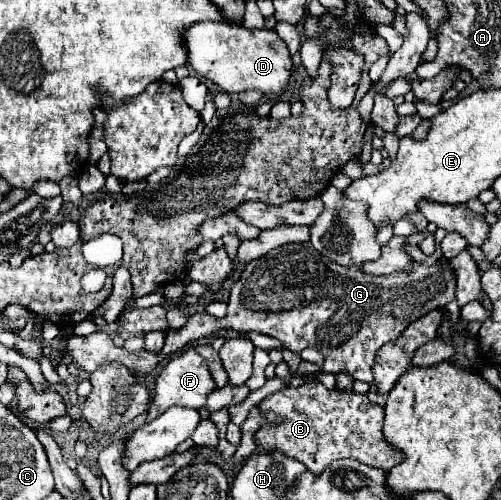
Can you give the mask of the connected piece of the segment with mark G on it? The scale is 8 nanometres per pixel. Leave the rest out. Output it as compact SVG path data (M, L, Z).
M310 242L286 244L280 248L274 248L272 252L246 264L246 268L242 270L242 278L238 282L234 282L234 286L230 290L226 318L214 318L204 310L190 314L186 324L180 330L172 328L166 332L166 340L164 340L164 346L160 352L148 352L148 350L128 352L124 348L116 348L112 338L102 330L96 330L94 334L88 334L88 336L70 336L64 340L66 342L64 348L72 356L72 362L76 366L84 368L86 372L94 372L104 362L120 362L128 370L136 372L136 376L148 376L164 360L168 360L170 356L184 350L184 346L194 344L202 338L210 338L216 332L230 328L236 332L268 334L268 336L280 340L282 346L292 352L302 352L308 346L318 348L324 354L322 372L330 372L330 374L348 372L356 380L372 384L374 382L372 366L374 366L376 352L382 348L382 344L386 344L386 340L396 340L410 322L422 318L430 310L446 306L454 298L456 298L456 278L454 278L454 272L450 270L450 264L446 264L446 268L442 268L440 264L432 264L432 266L416 264L416 272L410 272L410 274L398 272L398 274L388 274L388 276L372 276L372 274L362 272L360 266L346 268L346 266L334 264L326 256L320 256L320 252L316 252Z

